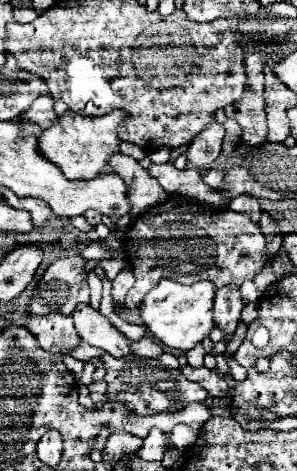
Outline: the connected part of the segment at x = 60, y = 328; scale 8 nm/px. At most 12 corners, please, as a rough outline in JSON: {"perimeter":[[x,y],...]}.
{"perimeter":[[27,316],[43,350],[69,354],[81,338],[71,316]]}

